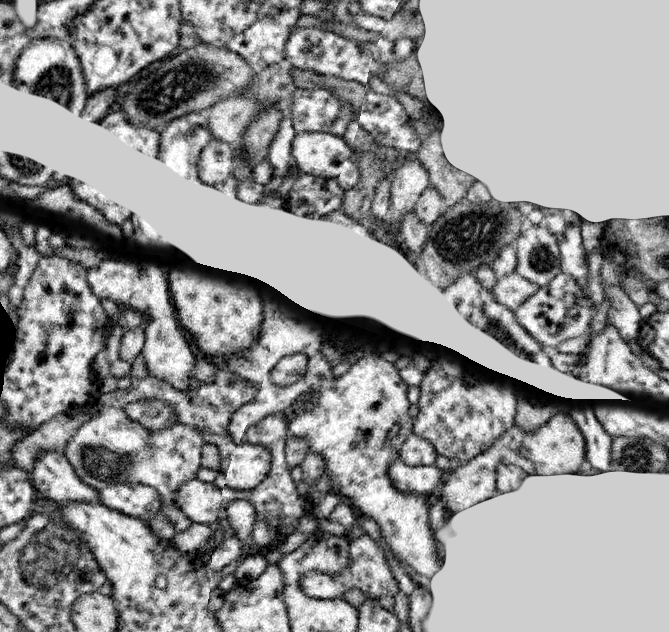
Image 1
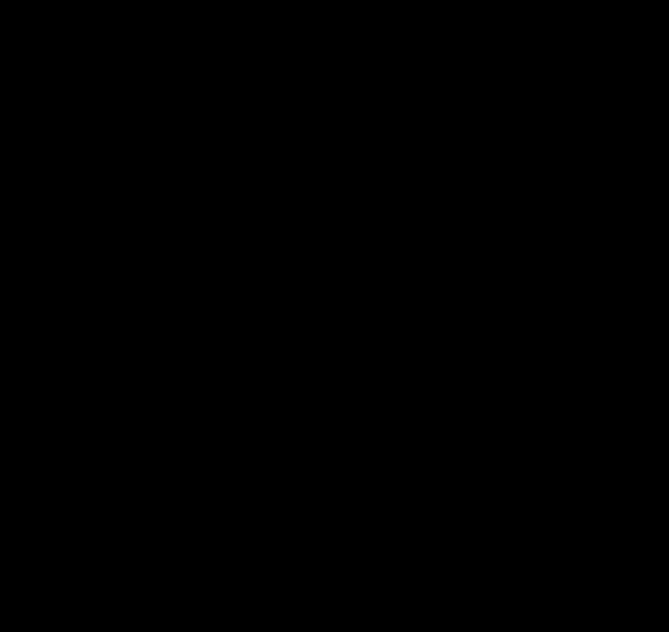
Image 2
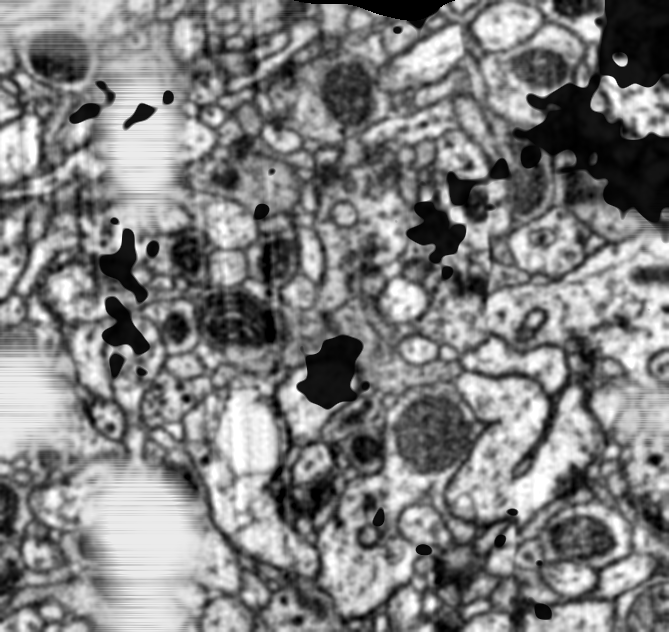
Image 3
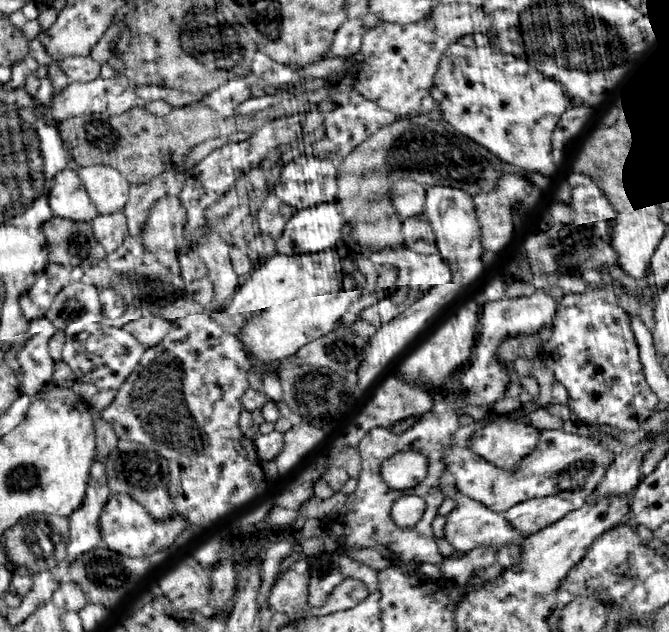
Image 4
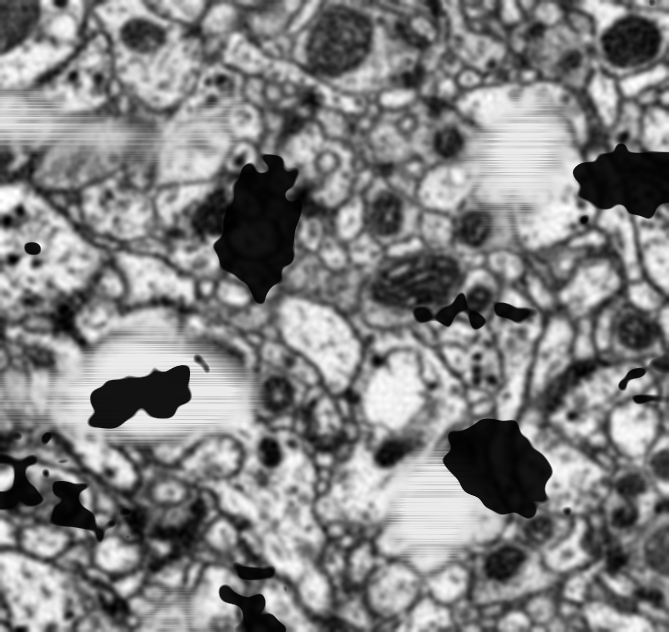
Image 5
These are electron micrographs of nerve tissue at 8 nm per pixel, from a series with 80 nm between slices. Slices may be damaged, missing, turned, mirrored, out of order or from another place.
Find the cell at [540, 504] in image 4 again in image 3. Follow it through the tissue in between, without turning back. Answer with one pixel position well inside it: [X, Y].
[571, 579]

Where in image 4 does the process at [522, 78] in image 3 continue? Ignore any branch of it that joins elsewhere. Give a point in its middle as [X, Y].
[395, 68]

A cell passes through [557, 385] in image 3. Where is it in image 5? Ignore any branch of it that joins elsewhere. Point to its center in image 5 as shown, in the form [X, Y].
[100, 317]

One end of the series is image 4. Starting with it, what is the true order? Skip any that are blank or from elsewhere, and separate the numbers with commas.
4, 1, 5, 3

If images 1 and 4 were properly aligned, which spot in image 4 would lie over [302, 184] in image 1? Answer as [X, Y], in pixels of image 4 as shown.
[332, 265]

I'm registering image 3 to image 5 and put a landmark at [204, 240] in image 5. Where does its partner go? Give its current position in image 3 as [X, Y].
[457, 304]

